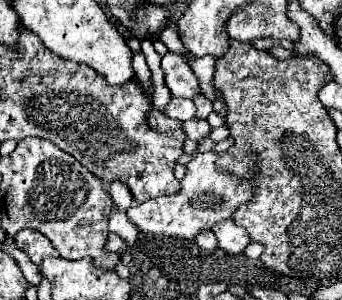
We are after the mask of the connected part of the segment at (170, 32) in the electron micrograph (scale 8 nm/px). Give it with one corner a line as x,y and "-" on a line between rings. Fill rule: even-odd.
169,24
161,34
159,34
159,40
175,54
181,54
183,52
183,46
177,46
177,34
175,34
175,26

